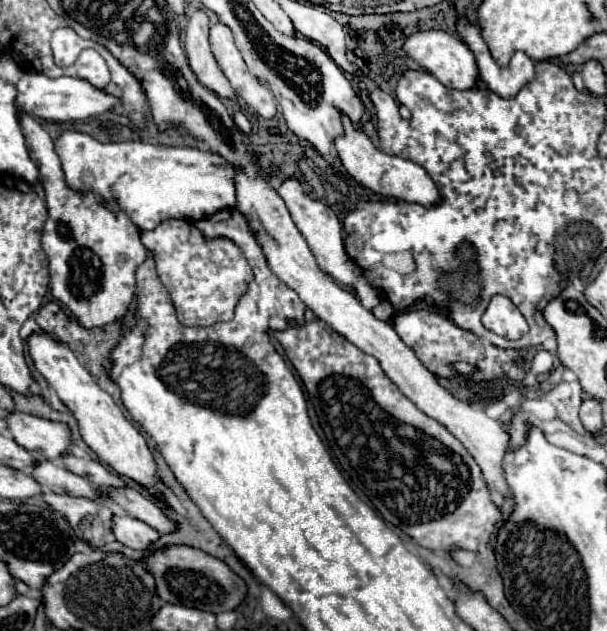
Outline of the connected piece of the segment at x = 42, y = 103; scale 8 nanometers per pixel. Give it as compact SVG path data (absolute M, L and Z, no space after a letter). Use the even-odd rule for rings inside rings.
M25 71L17 83L17 121L21 121L25 115L51 119L51 121L89 119L111 111L119 101L121 99L117 95L111 95L105 89L93 87L87 79L81 79L81 77L49 79L47 75L37 71L29 71L29 73Z

